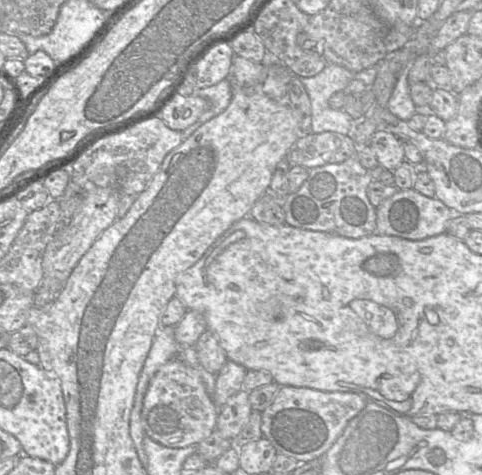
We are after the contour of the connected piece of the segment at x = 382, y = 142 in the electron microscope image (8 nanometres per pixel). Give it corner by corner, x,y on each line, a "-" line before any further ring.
378,130
369,145
379,164
387,170
394,171
406,160
400,139
390,132

